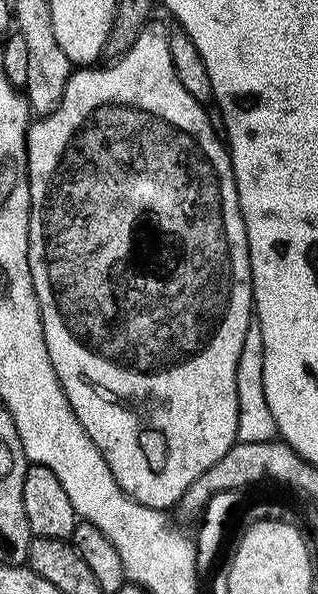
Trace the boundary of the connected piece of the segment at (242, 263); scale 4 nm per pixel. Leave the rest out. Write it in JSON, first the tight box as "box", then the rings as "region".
{"box":[25,22,255,510],"region":[[[156,22],[146,25],[144,32],[139,34],[138,41],[135,42],[131,50],[125,56],[102,66],[85,66],[74,71],[67,82],[67,90],[59,102],[59,106],[49,116],[34,119],[29,125],[28,133],[25,137],[25,149],[29,159],[29,265],[31,266],[31,278],[35,286],[35,294],[39,302],[41,311],[41,321],[43,322],[43,338],[47,342],[47,354],[51,366],[55,366],[55,374],[67,394],[67,402],[71,402],[71,410],[75,410],[75,418],[83,422],[83,430],[95,442],[95,446],[103,454],[111,474],[119,482],[119,486],[132,500],[137,500],[148,508],[159,508],[169,510],[169,507],[176,505],[184,494],[181,484],[190,484],[202,476],[207,469],[237,440],[237,419],[239,418],[239,402],[237,401],[236,390],[236,366],[239,356],[243,351],[244,339],[247,335],[248,322],[255,316],[255,305],[253,303],[253,271],[249,265],[249,247],[247,246],[247,234],[245,233],[245,220],[241,217],[241,207],[237,197],[237,183],[233,177],[233,164],[229,160],[229,154],[222,137],[213,129],[213,124],[209,121],[206,109],[187,90],[183,90],[183,82],[175,74],[175,66],[171,62],[171,50],[169,49],[169,37],[167,28]]]}

